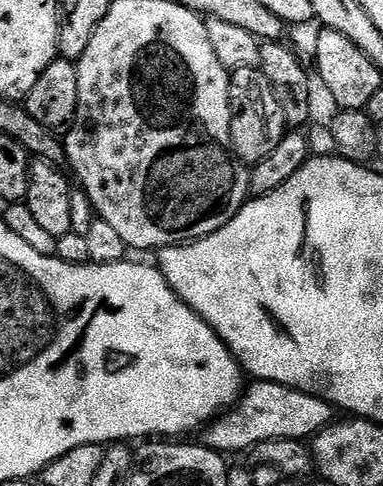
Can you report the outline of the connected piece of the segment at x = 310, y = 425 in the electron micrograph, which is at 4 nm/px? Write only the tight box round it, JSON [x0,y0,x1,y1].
[201,380,337,455]

